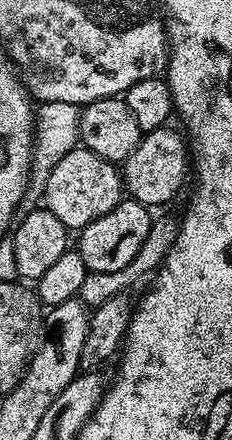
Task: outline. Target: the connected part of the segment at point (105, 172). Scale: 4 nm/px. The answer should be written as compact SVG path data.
M76 146L51 169L47 177L47 185L43 196L44 210L55 213L59 221L70 229L87 226L95 217L103 217L103 213L111 213L115 205L123 198L123 180L118 164L109 163L103 157L91 153L83 146Z

